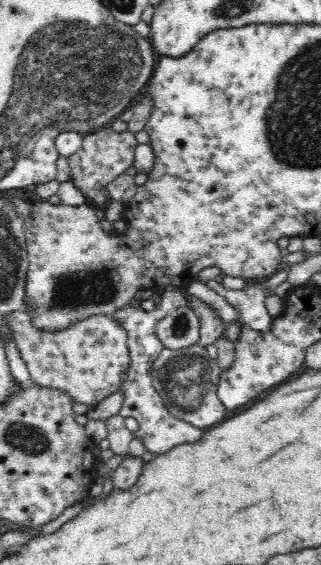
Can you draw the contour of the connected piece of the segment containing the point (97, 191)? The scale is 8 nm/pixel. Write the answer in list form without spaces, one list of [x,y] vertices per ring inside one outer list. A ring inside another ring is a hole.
[[[105,127],[85,134],[82,147],[68,158],[71,181],[85,196],[86,201],[97,203],[97,206],[91,206],[96,215],[113,200],[108,191],[106,191],[106,186],[112,180],[116,180],[120,174],[124,174],[128,168],[134,166],[135,149],[138,146],[134,133],[128,130],[118,133]]]

